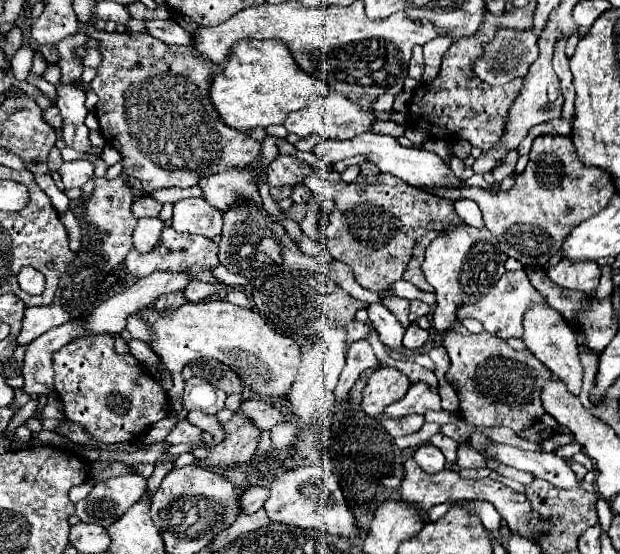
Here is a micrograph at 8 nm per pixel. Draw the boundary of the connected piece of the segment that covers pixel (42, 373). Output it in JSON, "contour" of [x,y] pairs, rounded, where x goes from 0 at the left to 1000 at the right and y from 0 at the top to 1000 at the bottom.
{"contour":[[[131,578],[108,581],[102,588],[82,592],[60,614],[53,614],[40,635],[34,679],[40,682],[37,704],[44,711],[82,711],[85,708],[85,635],[118,610],[134,606]]]}

